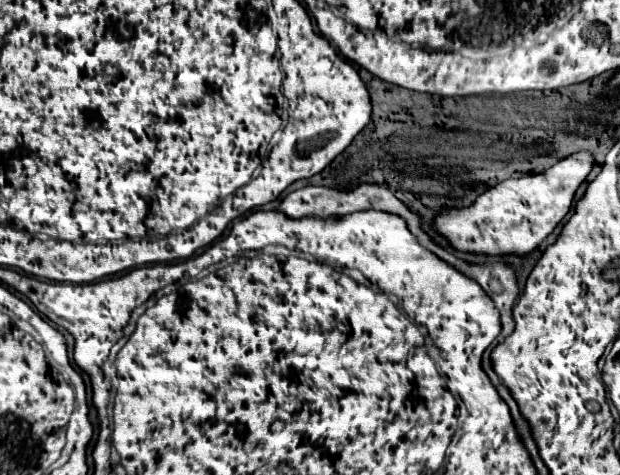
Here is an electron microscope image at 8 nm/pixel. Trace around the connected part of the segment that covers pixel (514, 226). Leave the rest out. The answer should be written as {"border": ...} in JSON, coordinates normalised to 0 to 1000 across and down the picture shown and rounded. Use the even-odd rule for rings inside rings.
{"border":[[[929,320],[890,354],[865,371],[845,371],[845,379],[813,379],[784,400],[752,438],[719,438],[697,463],[697,480],[723,505],[739,531],[784,535],[784,539],[848,539],[884,501],[894,480],[919,446],[932,392],[945,379],[961,333],[955,320]]]}

